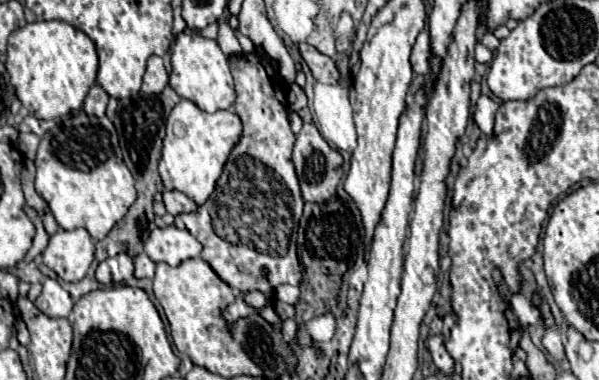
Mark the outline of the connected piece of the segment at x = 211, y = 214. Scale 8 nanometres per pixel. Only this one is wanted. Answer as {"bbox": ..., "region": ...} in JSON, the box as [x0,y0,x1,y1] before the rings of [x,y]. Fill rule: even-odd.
{"bbox":[176,53,304,295],"region":[[[260,53],[232,57],[230,69],[238,95],[236,111],[244,127],[242,139],[234,147],[208,203],[198,207],[198,213],[176,215],[176,227],[188,229],[204,245],[202,259],[208,261],[218,277],[234,291],[260,289],[264,295],[270,295],[278,285],[298,285],[302,279],[296,255],[296,227],[304,201],[300,199],[300,185],[290,159],[296,137],[290,131],[286,115],[288,85],[276,67]],[[244,227],[252,229],[250,235],[254,239],[248,235],[248,241],[252,241],[254,247],[236,244],[242,241],[240,231]]]}

